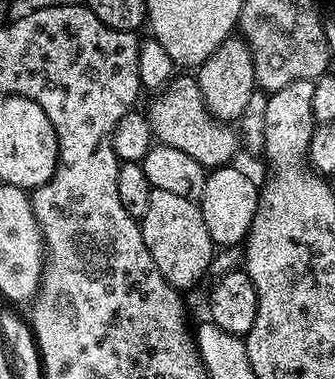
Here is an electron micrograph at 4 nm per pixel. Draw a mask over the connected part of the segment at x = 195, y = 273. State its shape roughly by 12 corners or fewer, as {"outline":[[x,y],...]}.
{"outline":[[151,190],[140,226],[175,289],[209,270],[201,206]]}

